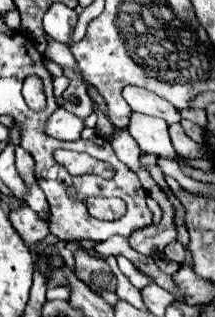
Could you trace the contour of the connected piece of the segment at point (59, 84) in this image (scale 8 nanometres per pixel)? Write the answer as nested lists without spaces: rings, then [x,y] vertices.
[[[60,76],[53,79],[54,94],[59,107],[63,105],[64,101],[62,98],[62,94],[68,85],[69,85],[69,80],[67,80],[65,76]]]

